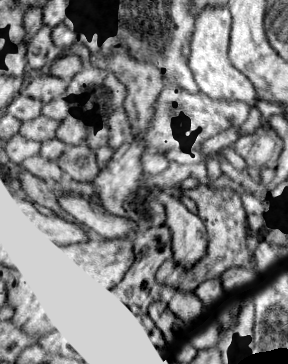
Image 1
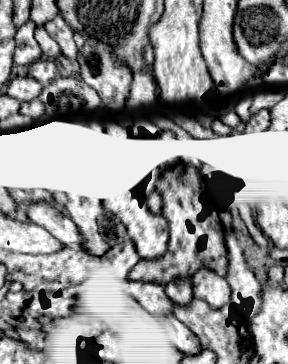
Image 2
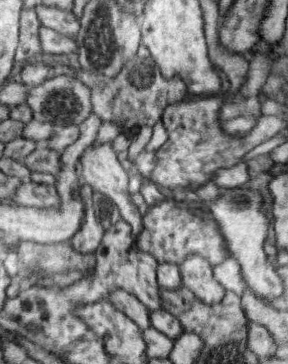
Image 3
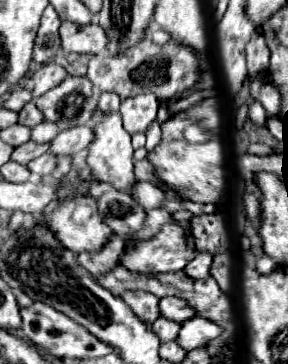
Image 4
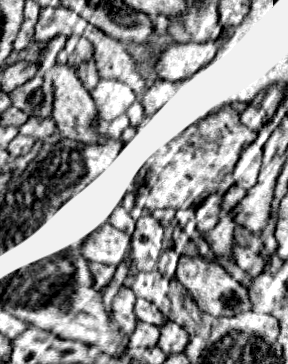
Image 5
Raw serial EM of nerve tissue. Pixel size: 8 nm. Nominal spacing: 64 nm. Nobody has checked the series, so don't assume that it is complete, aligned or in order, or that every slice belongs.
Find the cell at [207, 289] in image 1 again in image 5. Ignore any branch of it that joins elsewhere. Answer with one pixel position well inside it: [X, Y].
[168, 266]

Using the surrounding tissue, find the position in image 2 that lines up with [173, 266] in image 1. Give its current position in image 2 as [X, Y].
[144, 270]

